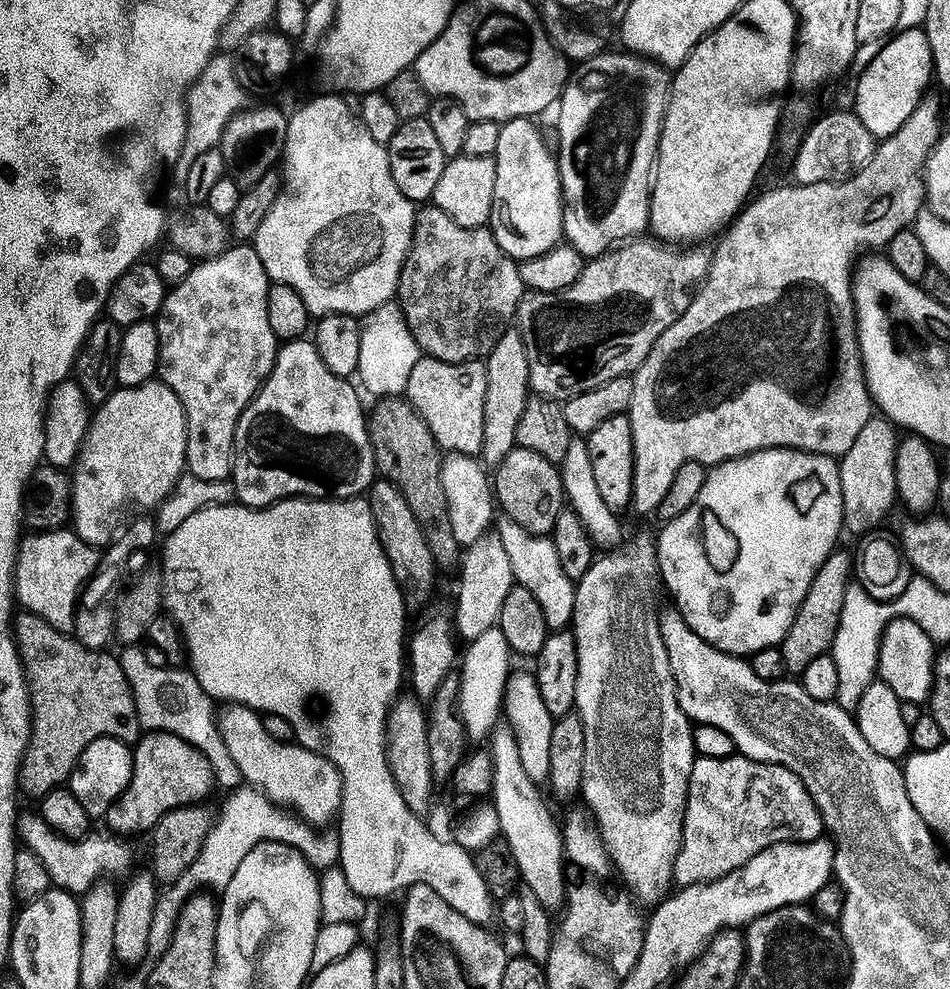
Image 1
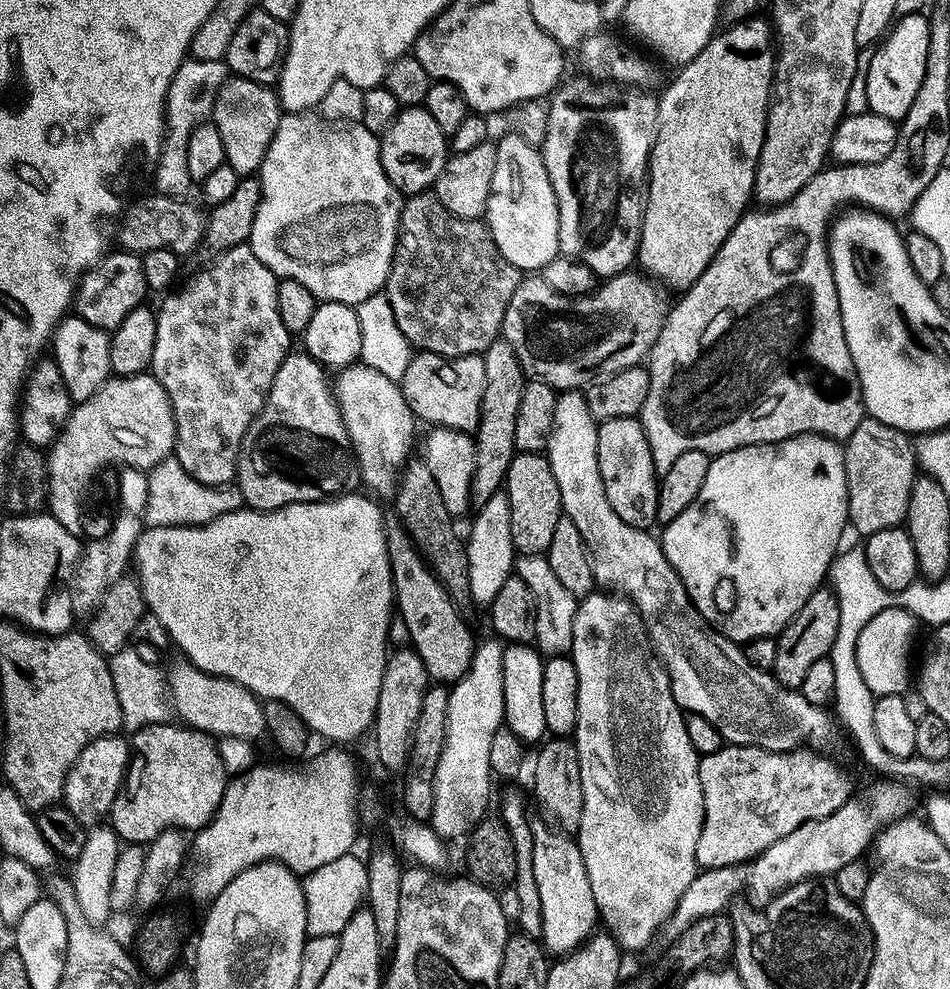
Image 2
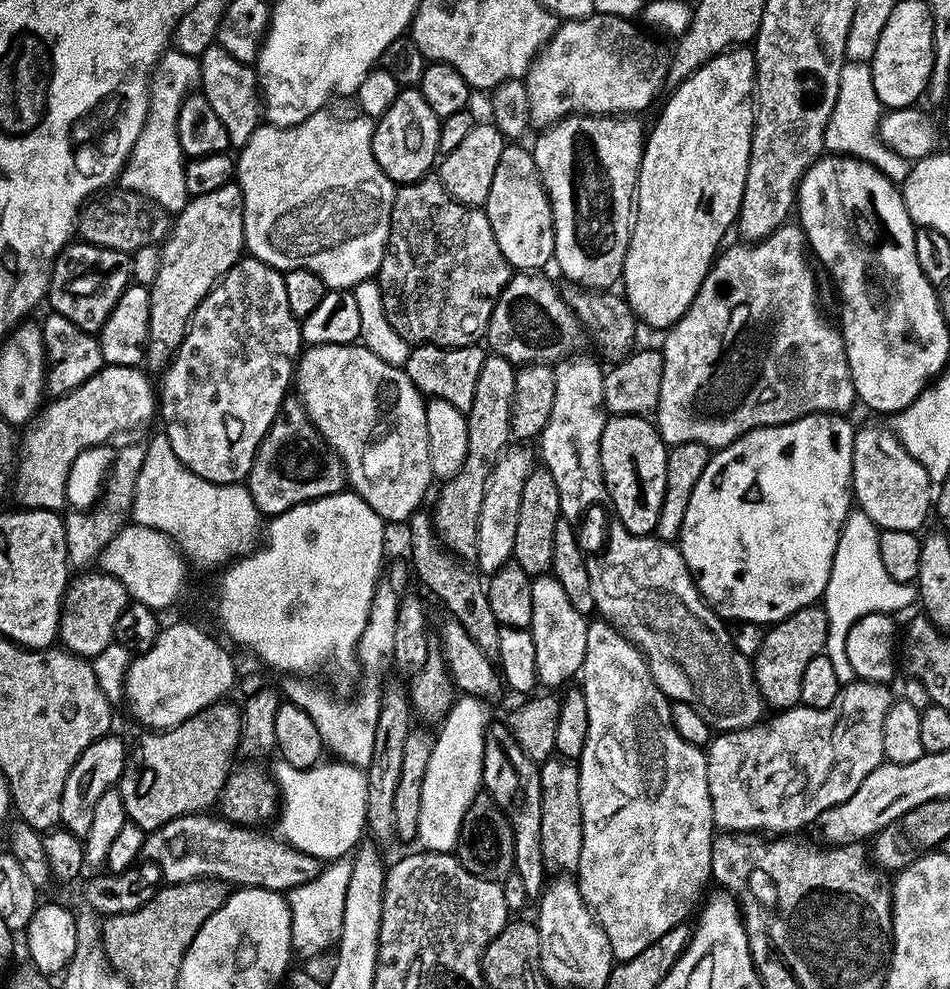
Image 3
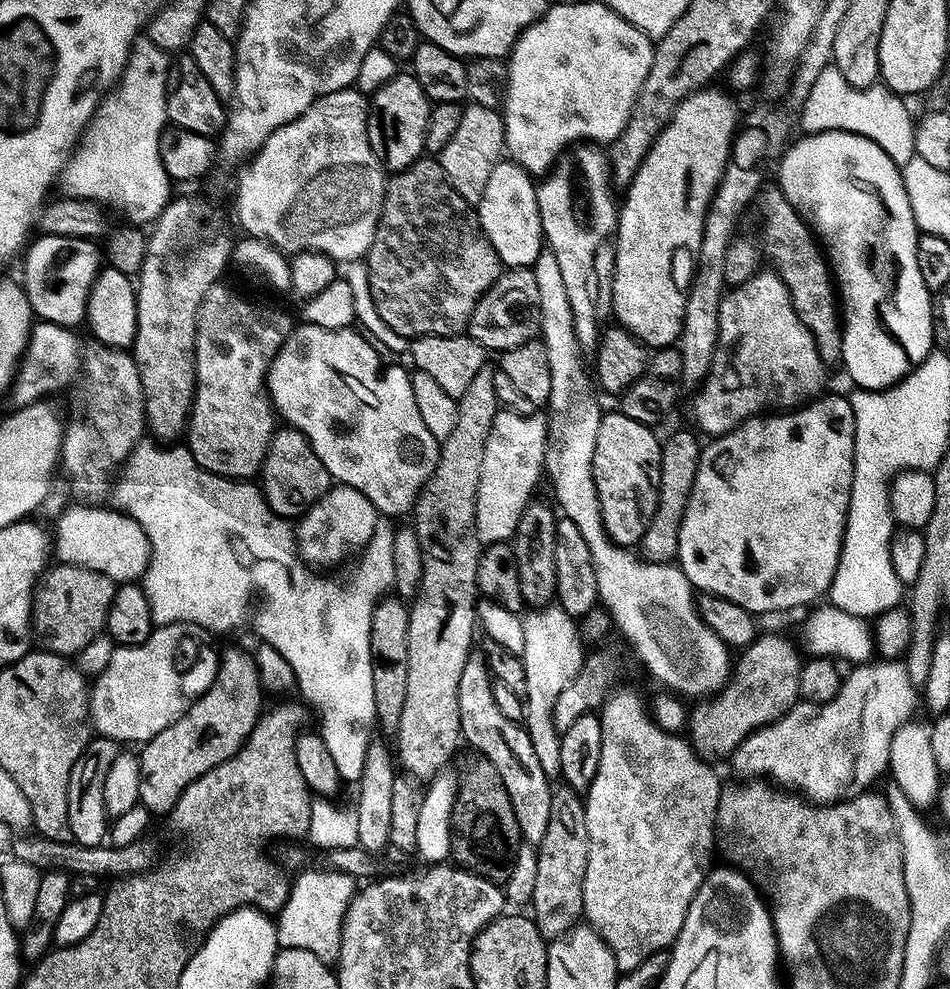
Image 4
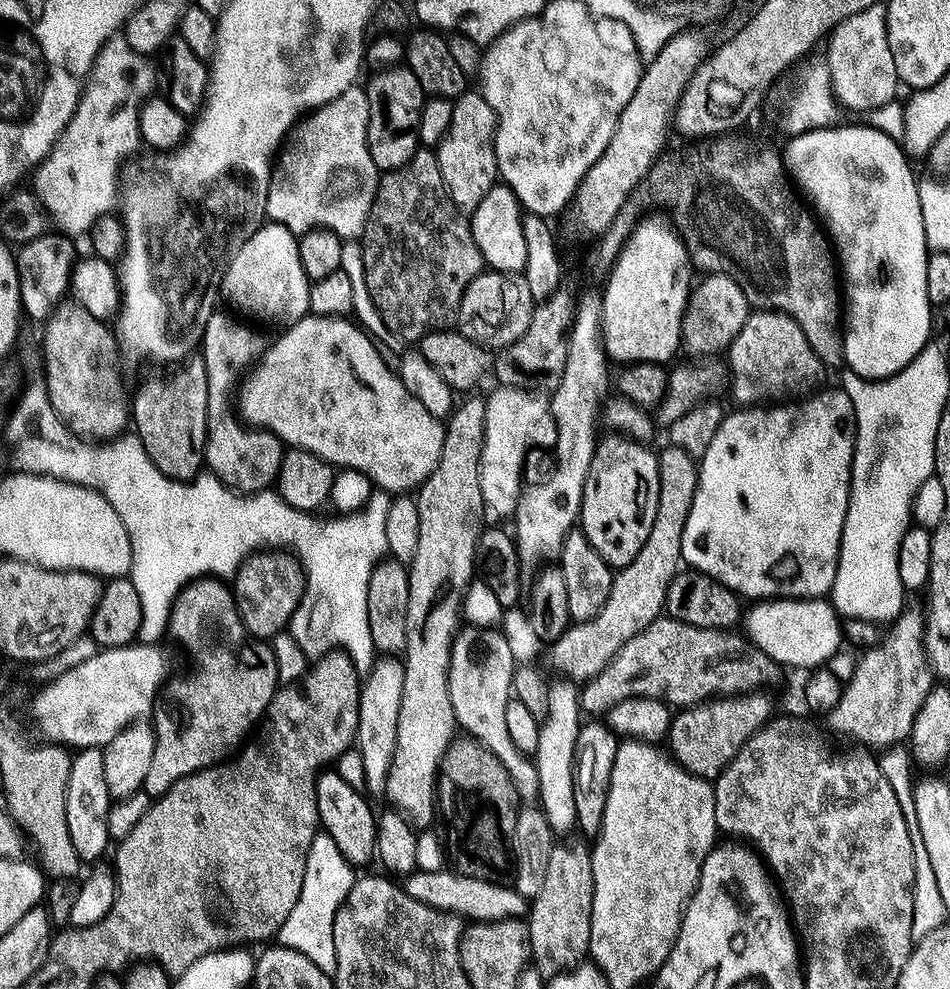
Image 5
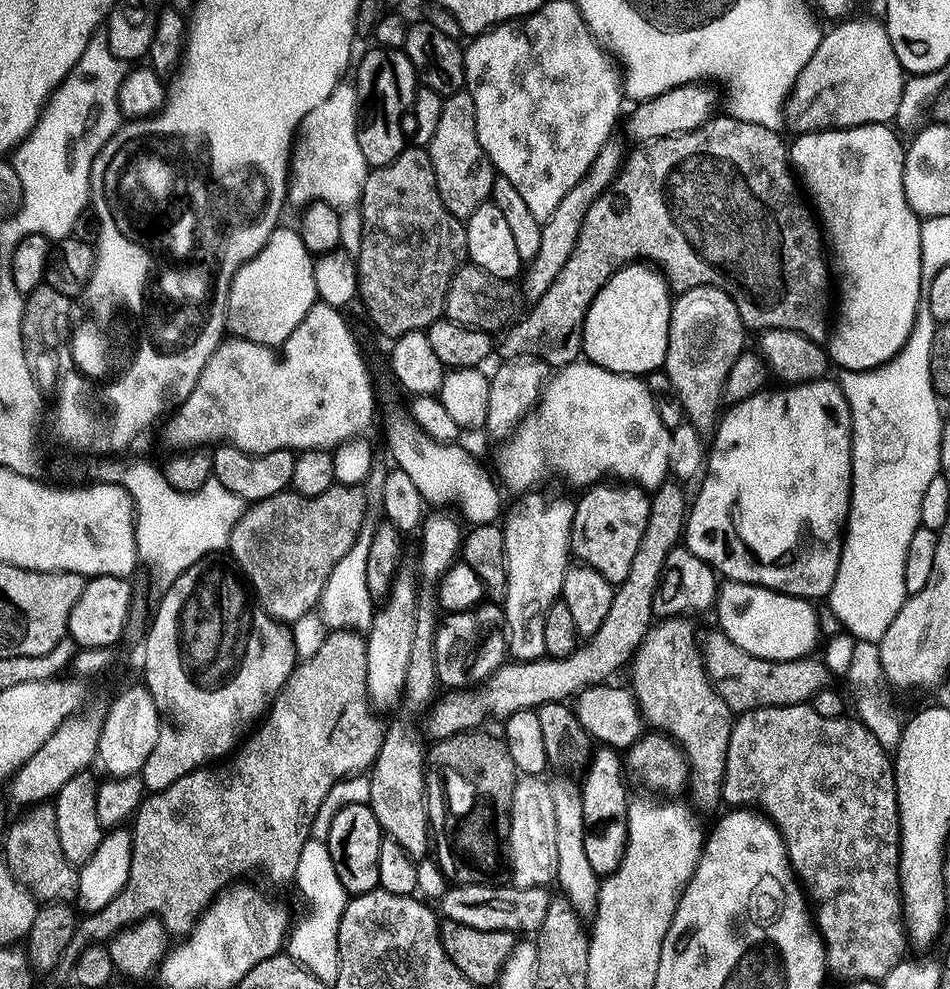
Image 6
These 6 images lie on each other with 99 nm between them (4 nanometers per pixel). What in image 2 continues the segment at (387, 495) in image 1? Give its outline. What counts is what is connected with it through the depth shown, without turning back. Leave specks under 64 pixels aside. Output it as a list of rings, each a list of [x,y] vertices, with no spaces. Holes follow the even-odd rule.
[[[385,519],[384,537],[388,547],[388,561],[392,571],[392,586],[394,589],[394,604],[398,609],[398,616],[404,619],[404,628],[408,631],[411,647],[421,656],[422,662],[425,663],[425,670],[428,671],[429,677],[436,682],[455,682],[461,676],[466,674],[466,670],[472,661],[472,650],[474,639],[472,632],[468,629],[466,621],[460,617],[457,601],[449,596],[448,591],[444,588],[444,583],[435,576],[424,557],[412,543],[412,536],[404,527],[399,519]]]

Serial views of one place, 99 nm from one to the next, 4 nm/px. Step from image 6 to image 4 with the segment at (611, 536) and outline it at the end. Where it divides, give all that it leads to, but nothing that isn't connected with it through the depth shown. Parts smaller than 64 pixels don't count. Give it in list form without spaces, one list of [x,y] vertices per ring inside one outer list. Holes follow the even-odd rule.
[[[618,410],[605,411],[600,417],[598,434],[594,442],[594,458],[592,459],[592,481],[596,483],[596,499],[600,520],[608,531],[607,539],[617,546],[636,546],[646,534],[646,526],[650,526],[650,518],[658,502],[657,486],[660,485],[660,445],[661,441],[649,425],[634,422],[634,418],[626,418]]]

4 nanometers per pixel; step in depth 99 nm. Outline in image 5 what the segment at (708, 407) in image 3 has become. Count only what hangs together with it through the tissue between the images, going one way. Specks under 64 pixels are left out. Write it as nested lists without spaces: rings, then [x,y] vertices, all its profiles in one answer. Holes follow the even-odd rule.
[[[753,311],[738,334],[732,339],[731,346],[726,350],[726,367],[730,373],[730,392],[740,406],[760,406],[765,402],[792,402],[804,398],[817,387],[820,380],[822,365],[814,354],[810,342],[806,342],[806,334],[789,316],[780,312]]]

